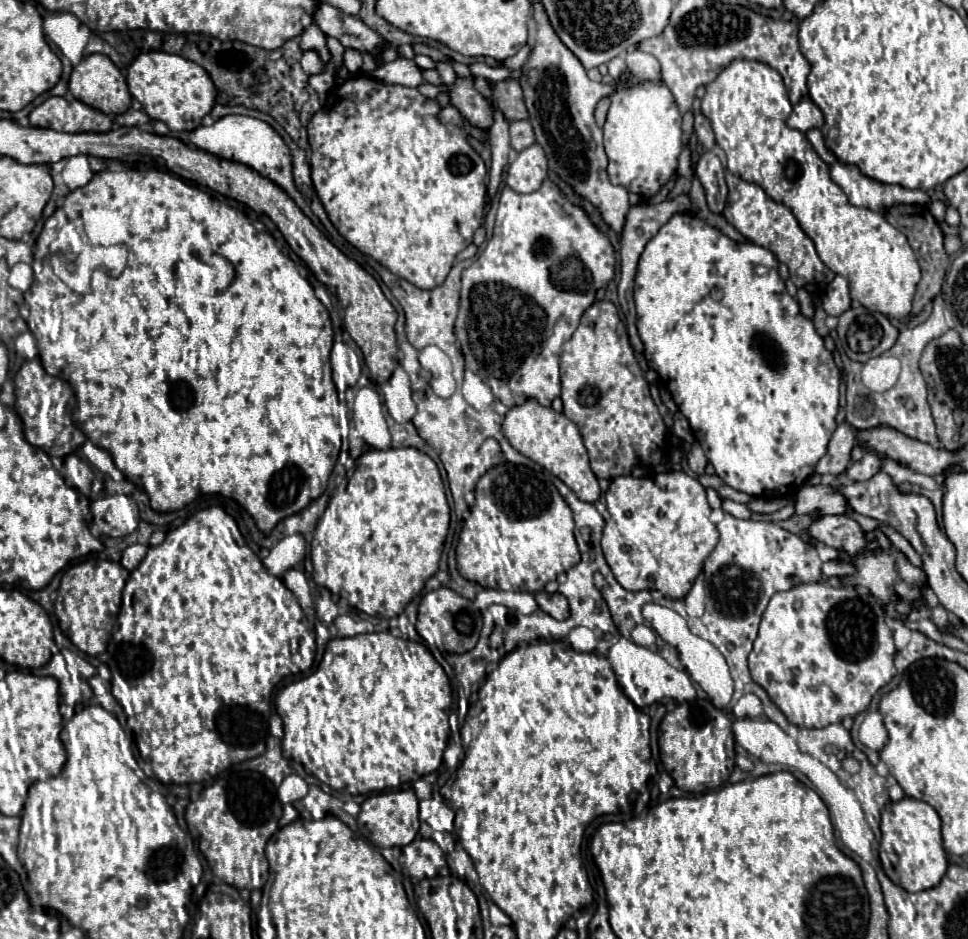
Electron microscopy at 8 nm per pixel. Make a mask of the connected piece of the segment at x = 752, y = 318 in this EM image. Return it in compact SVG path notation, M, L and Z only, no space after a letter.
M675 213L659 233L647 243L639 257L635 275L635 307L637 307L637 331L645 345L645 359L649 369L657 371L673 395L679 411L687 417L697 443L713 463L715 473L733 489L745 491L751 497L789 497L795 495L807 477L813 473L817 461L825 455L827 443L837 429L835 415L839 409L839 369L833 355L825 349L823 339L813 327L811 319L805 319L797 307L797 301L787 293L783 279L777 273L779 261L775 255L753 243L735 243L719 229L707 225L703 219L691 213Z

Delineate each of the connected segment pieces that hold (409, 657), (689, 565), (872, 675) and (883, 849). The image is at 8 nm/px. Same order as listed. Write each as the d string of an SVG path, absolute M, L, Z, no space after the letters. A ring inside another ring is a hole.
M365 633L331 639L317 671L281 689L275 699L283 719L283 755L305 767L321 783L349 795L381 793L433 773L449 739L451 685L443 667L421 643L397 639L391 633Z
M683 471L659 473L655 477L643 477L643 479L627 475L627 477L615 477L611 481L605 499L607 499L609 521L605 523L603 529L601 547L617 581L629 591L657 589L667 599L683 599L689 593L697 575L701 573L705 559L719 541L719 531L709 521L711 507L707 505L703 485Z
M819 581L797 585L771 597L759 623L759 635L749 653L749 671L751 679L767 691L789 723L821 729L831 723L841 723L843 717L855 717L857 713L867 711L873 695L895 675L895 651L893 631L885 623L885 611L869 591L833 587L827 581Z
M903 797L901 801L889 801L881 809L881 837L879 859L886 875L909 893L917 893L935 887L941 875L947 871L947 853L941 839L941 819L937 811L919 799Z

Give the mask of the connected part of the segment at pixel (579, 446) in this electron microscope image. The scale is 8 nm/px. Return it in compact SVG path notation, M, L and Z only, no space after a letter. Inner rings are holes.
M535 399L525 401L521 407L511 407L503 419L503 435L521 455L545 467L549 473L559 477L581 501L595 503L601 495L595 473L589 467L587 449L583 445L577 425L563 413L555 413L551 407L539 405Z

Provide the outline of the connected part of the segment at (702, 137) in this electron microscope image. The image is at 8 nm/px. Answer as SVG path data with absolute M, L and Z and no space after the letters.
M697 113L697 115L695 115L695 135L697 135L699 143L701 143L705 149L713 149L713 145L715 145L715 135L713 135L713 129L711 129L709 119L707 119L703 113Z

